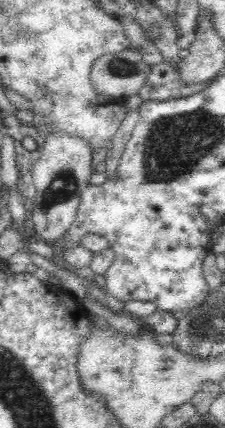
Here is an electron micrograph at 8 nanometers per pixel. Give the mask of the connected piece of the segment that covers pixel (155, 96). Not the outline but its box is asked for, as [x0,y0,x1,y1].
[137,61,209,102]

